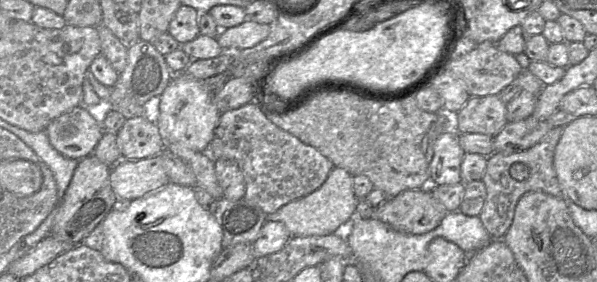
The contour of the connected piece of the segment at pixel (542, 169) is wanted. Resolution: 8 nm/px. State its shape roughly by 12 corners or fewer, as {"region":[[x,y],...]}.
{"region":[[563,133],[532,147],[494,152],[479,215],[494,239],[510,228],[529,191],[563,197],[554,169]]}

